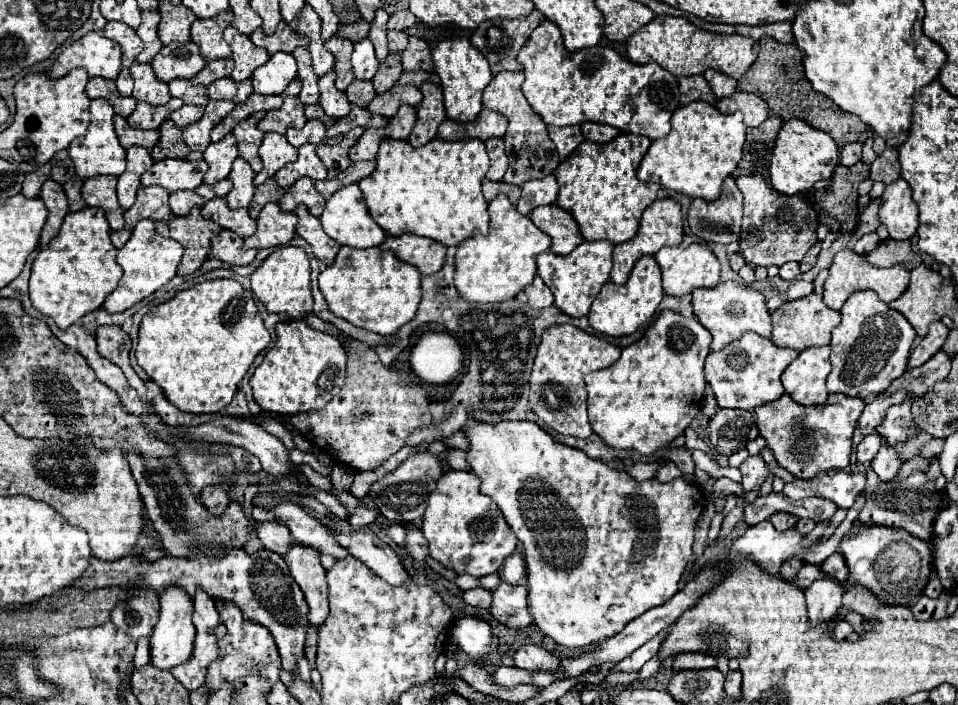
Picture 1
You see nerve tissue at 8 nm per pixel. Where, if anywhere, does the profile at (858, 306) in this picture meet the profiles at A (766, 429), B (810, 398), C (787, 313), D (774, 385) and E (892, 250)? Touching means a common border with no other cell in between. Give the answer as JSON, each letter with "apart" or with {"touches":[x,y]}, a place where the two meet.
{"A":{"touches":[848,394]},"B":{"touches":[830,371]},"C":{"touches":[835,328]},"D":"apart","E":"apart"}

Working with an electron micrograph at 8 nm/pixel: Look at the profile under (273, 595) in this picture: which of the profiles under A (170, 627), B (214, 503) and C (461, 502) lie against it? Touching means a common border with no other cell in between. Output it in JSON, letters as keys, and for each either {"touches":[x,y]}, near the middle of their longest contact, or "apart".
{"A":{"touches":[178,587]},"B":"apart","C":"apart"}

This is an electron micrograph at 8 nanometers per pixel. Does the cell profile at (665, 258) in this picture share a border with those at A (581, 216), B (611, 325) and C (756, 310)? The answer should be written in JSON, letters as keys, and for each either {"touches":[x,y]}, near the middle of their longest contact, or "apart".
{"A":"apart","B":{"touches":[660,272]},"C":{"touches":[704,287]}}

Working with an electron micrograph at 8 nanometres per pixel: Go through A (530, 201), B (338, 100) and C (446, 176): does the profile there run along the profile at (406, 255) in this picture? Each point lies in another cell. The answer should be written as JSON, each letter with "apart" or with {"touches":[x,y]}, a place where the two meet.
{"A":"apart","B":"apart","C":{"touches":[420,236]}}

